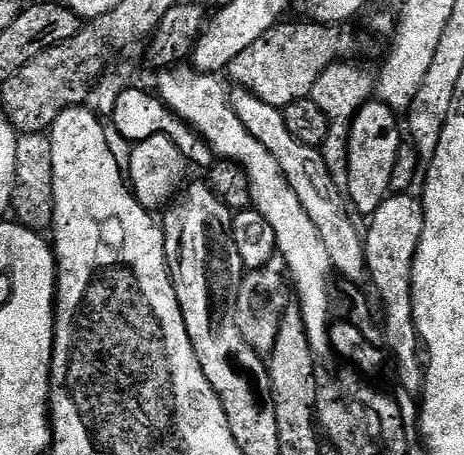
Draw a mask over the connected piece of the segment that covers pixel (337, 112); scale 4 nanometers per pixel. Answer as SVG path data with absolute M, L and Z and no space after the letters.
M340 61L334 63L313 85L309 98L315 102L317 109L325 113L327 122L327 132L322 145L323 160L325 169L329 169L329 177L333 177L333 185L340 189L346 188L349 177L349 133L351 123L355 119L356 113L372 98L377 87L377 79L363 67L358 67L355 61Z

